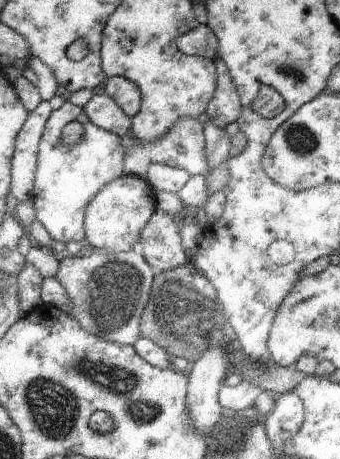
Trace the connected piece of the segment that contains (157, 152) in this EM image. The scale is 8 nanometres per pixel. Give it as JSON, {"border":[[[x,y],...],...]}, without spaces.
{"border":[[[186,119],[178,122],[174,128],[157,143],[143,145],[136,143],[126,149],[124,157],[124,173],[144,178],[148,172],[149,164],[165,164],[172,168],[179,168],[191,173],[191,176],[213,177],[206,160],[206,139],[204,138],[204,127],[201,119]]]}

